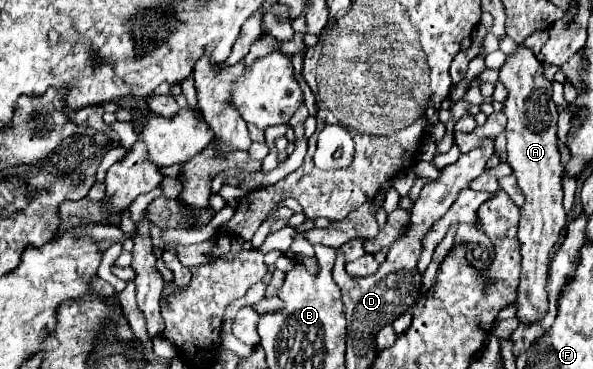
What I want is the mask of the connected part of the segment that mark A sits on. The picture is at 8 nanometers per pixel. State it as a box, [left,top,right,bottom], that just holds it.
[501,45,567,323]

